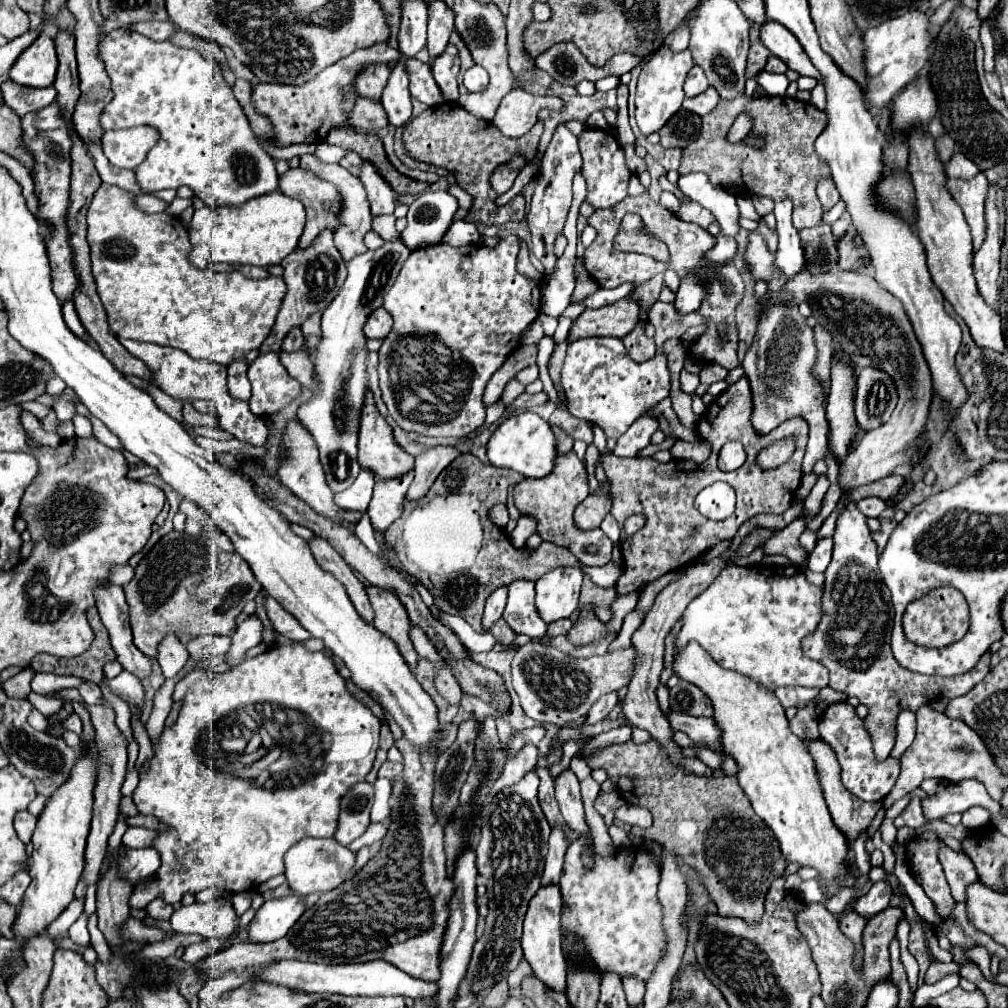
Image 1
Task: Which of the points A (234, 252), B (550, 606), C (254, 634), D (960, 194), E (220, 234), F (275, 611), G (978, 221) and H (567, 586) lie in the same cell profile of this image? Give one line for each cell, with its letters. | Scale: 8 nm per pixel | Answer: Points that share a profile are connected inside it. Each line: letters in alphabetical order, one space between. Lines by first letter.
A E
B H
C
D G
F

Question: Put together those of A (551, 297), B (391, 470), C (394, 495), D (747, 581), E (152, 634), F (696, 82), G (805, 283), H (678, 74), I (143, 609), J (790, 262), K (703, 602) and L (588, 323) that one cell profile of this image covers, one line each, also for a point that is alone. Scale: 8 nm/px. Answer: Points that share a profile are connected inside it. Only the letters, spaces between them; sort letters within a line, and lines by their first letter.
A
B
C
D K
E I
F
G
H
J
L

